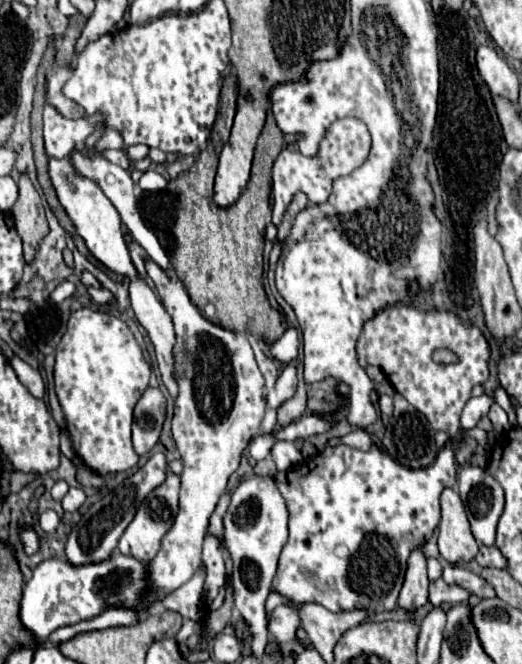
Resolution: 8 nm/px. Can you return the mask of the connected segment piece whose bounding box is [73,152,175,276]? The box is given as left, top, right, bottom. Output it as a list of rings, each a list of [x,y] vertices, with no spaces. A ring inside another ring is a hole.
[[[73,152],[73,164],[75,164],[75,168],[77,168],[77,172],[79,172],[81,176],[87,176],[87,178],[95,180],[95,182],[101,186],[103,194],[113,202],[113,206],[115,206],[117,212],[121,214],[121,220],[127,224],[131,236],[147,250],[149,258],[151,258],[155,264],[161,264],[161,268],[165,268],[165,272],[169,272],[169,276],[173,276],[175,272],[171,270],[171,264],[169,264],[169,260],[167,260],[163,248],[159,246],[155,234],[143,224],[143,220],[141,220],[141,216],[139,216],[139,212],[137,212],[137,202],[135,202],[135,196],[133,196],[133,180],[131,180],[131,176],[129,176],[121,166],[111,164],[111,162],[105,160],[105,158],[91,158],[91,156],[87,156],[85,152]]]

